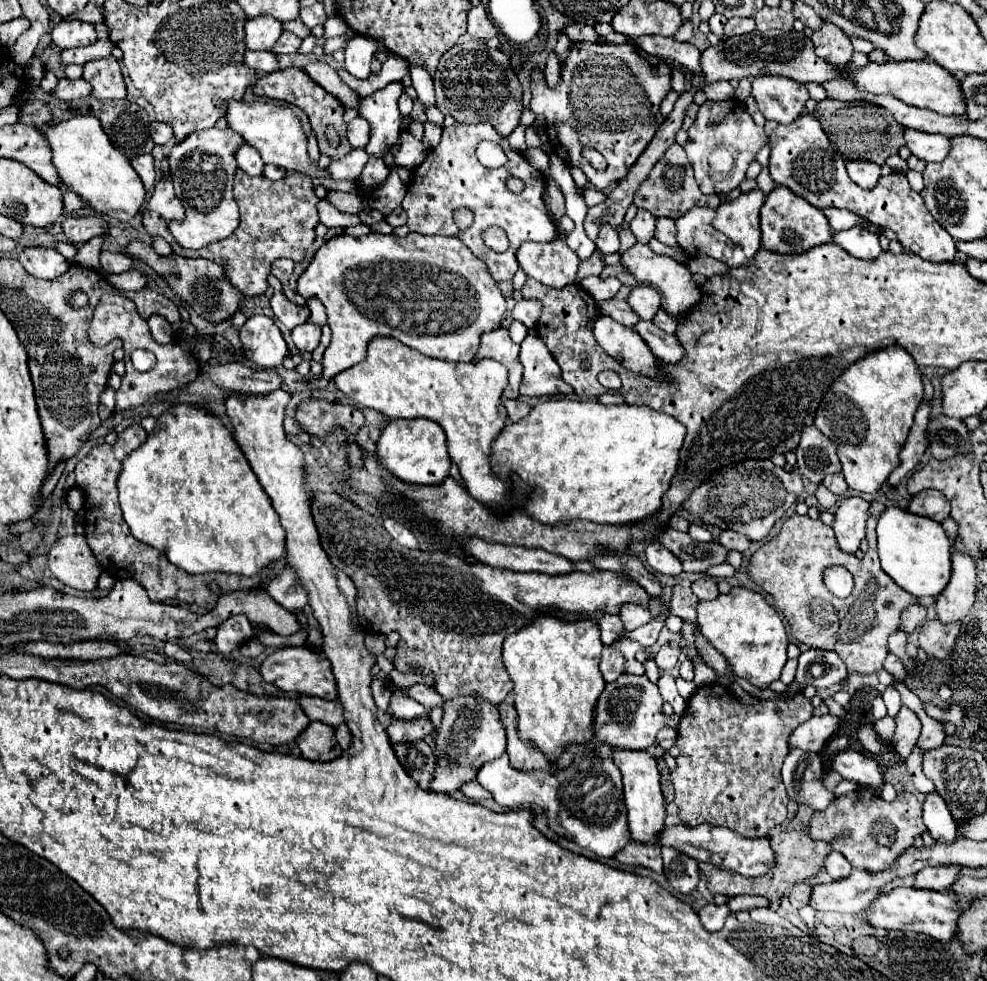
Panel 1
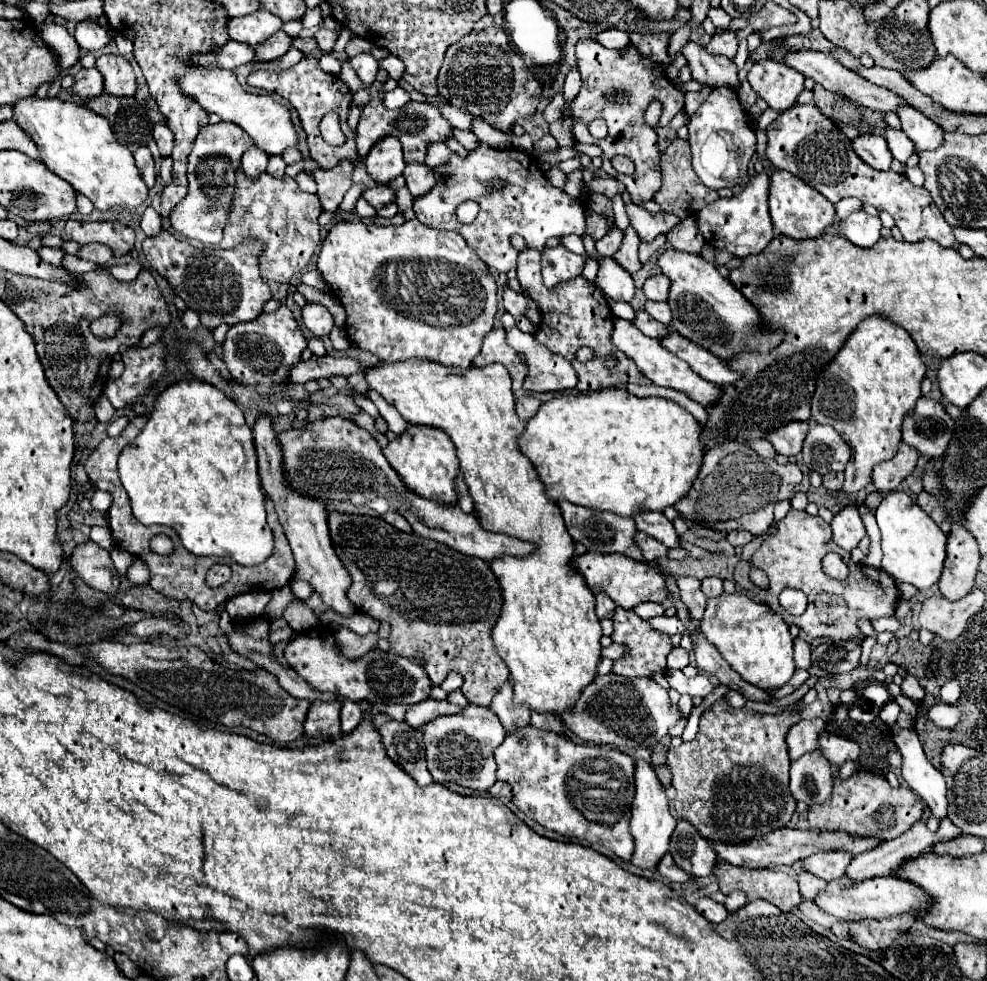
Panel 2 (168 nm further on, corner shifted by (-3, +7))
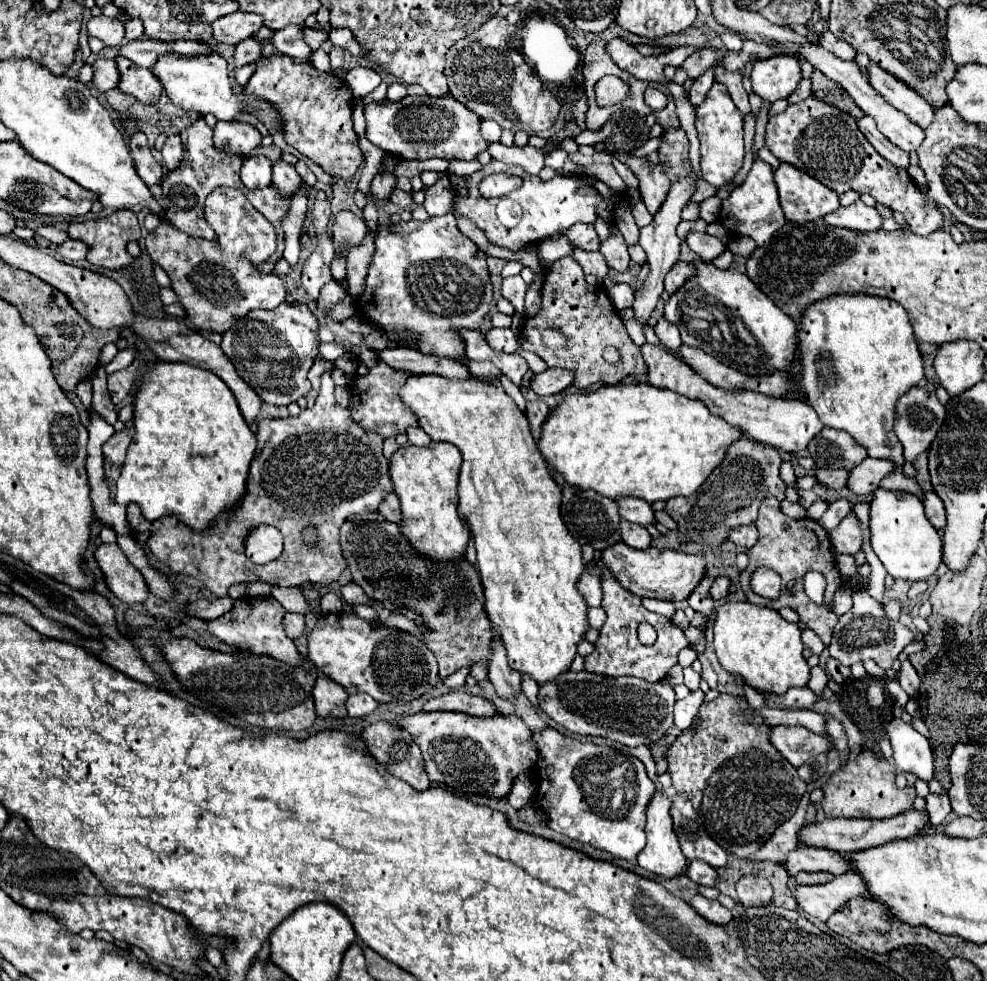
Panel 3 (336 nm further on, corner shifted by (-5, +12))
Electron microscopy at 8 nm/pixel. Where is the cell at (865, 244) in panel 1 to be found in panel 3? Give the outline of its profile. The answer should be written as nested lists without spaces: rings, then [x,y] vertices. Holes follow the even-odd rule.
[[[856,201],[850,207],[836,209],[828,217],[824,217],[824,221],[832,227],[842,227],[858,233],[872,233],[882,227],[882,217],[878,215],[878,211],[864,205],[862,201]]]

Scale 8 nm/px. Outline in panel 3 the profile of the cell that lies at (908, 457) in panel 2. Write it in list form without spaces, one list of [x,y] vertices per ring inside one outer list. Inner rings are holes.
[[[866,457],[856,469],[850,471],[848,487],[858,495],[868,495],[876,491],[880,479],[892,475],[896,471],[896,465],[888,459],[870,459]]]

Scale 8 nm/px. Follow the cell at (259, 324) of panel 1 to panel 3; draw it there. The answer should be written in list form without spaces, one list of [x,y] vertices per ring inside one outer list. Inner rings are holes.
[[[280,303],[272,311],[252,311],[244,319],[236,321],[224,335],[222,335],[222,351],[224,355],[232,361],[236,367],[236,373],[260,395],[262,401],[272,403],[272,405],[290,405],[292,401],[298,401],[298,397],[306,395],[310,391],[310,381],[308,381],[308,371],[318,357],[318,321],[312,315],[312,311],[302,305],[302,303]]]

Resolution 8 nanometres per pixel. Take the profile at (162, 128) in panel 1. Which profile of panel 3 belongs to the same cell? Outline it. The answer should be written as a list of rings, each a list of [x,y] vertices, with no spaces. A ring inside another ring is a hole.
[[[168,135],[166,143],[162,147],[162,157],[164,157],[164,165],[168,169],[176,169],[176,165],[182,159],[182,143],[178,135]]]

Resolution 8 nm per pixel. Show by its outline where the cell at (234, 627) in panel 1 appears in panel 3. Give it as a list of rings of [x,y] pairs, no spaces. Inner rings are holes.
[[[250,583],[248,585],[248,597],[268,597],[272,591],[272,585],[268,583]]]

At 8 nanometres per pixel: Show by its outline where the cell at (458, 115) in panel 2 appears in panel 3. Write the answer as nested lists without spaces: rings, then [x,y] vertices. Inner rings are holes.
[[[482,121],[482,125],[480,125],[480,133],[482,133],[482,137],[488,141],[488,143],[492,143],[492,141],[498,141],[500,139],[500,125],[496,123],[496,121]]]

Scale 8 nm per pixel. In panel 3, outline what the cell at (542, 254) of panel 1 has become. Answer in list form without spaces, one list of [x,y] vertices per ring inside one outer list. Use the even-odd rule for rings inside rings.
[[[574,249],[572,257],[580,263],[582,271],[586,275],[594,275],[602,279],[608,273],[608,263],[600,251],[584,251],[584,249]]]

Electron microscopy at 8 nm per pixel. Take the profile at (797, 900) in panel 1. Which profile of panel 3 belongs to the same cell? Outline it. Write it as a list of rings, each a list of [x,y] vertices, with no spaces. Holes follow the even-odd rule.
[[[802,871],[796,875],[798,885],[820,885],[820,883],[830,881],[830,879],[832,879],[832,875],[828,875],[828,873],[806,873],[806,871]]]

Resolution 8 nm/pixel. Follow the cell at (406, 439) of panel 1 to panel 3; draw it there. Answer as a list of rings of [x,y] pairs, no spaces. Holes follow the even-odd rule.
[[[410,443],[398,449],[390,459],[390,475],[404,517],[400,531],[412,541],[418,553],[428,553],[428,557],[436,557],[436,561],[464,557],[470,539],[470,529],[458,511],[458,473],[460,451],[450,443],[430,443],[426,447]]]

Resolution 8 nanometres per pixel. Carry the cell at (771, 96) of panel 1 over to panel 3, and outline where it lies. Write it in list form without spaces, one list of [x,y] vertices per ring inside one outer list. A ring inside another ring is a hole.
[[[774,55],[752,65],[752,89],[764,101],[774,103],[790,97],[800,81],[800,63],[790,55]]]

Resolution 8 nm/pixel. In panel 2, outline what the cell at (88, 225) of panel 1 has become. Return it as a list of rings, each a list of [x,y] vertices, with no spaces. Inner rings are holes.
[[[66,222],[66,236],[78,244],[100,242],[112,248],[114,258],[124,256],[134,246],[134,230],[120,222]]]

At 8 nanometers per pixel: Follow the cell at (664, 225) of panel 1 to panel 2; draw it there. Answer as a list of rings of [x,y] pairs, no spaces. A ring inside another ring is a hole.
[[[688,216],[684,218],[678,226],[674,226],[674,230],[668,232],[668,242],[680,250],[680,252],[688,252],[688,254],[700,254],[702,246],[704,246],[704,238],[696,226],[696,222]]]

